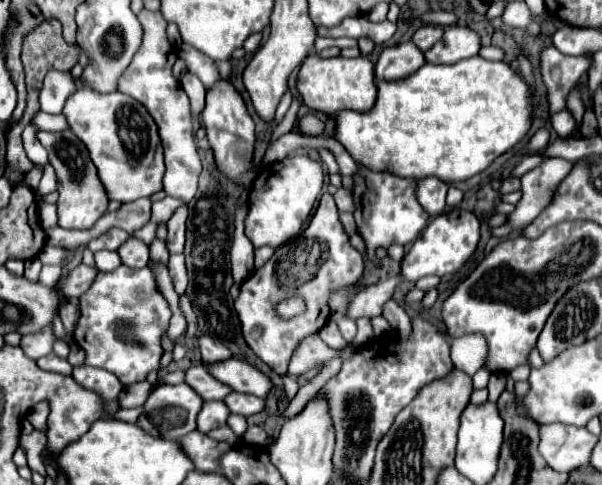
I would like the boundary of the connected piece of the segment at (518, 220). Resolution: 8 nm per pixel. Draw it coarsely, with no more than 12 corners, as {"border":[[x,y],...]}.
{"border":[[543,160],[521,178],[521,200],[491,230],[507,238],[533,222],[555,198],[575,162]]}

